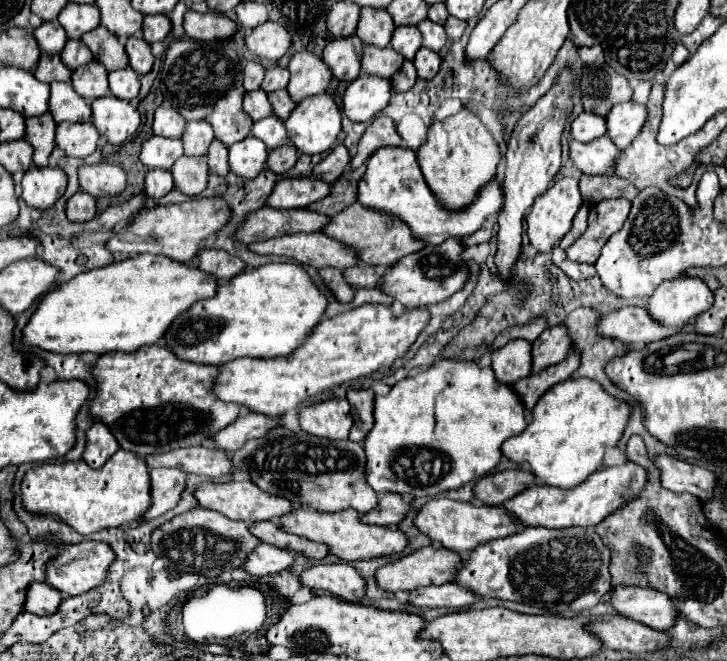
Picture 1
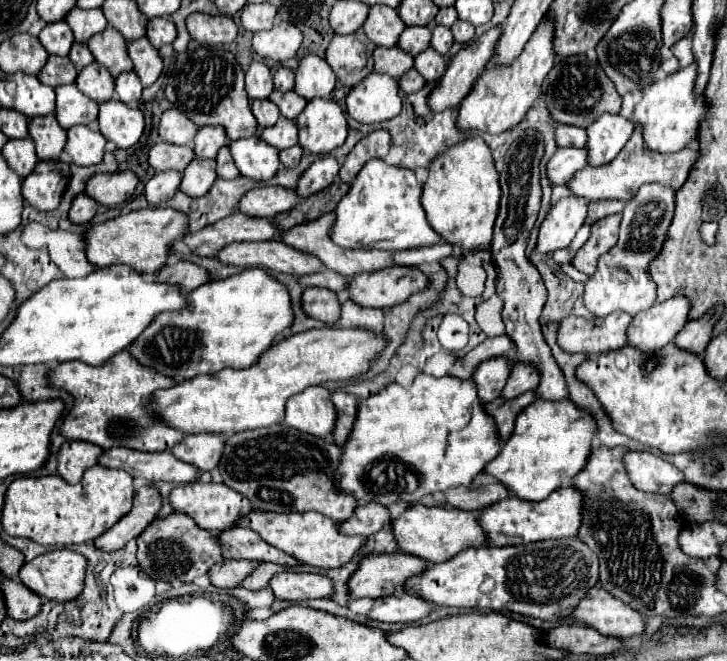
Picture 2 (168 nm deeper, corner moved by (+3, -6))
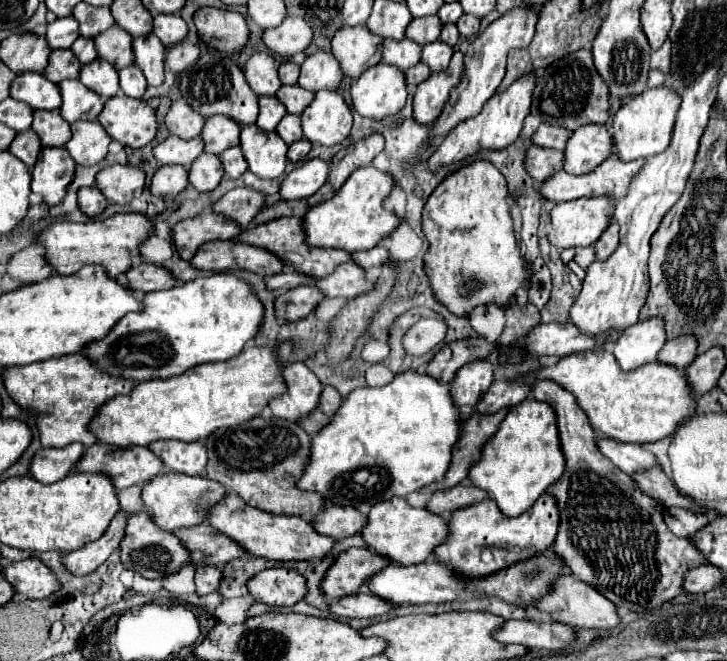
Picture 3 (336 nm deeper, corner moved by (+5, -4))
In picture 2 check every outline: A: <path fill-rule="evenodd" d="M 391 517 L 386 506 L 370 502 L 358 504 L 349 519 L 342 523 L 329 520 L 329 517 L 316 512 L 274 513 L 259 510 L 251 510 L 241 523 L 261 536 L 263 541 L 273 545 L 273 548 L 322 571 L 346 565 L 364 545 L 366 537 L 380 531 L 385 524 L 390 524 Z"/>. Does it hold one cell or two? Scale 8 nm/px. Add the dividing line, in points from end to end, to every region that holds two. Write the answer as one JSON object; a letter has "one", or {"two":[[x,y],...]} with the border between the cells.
{"A":{"two":[[338,523],[337,530],[342,534],[365,537]]}}

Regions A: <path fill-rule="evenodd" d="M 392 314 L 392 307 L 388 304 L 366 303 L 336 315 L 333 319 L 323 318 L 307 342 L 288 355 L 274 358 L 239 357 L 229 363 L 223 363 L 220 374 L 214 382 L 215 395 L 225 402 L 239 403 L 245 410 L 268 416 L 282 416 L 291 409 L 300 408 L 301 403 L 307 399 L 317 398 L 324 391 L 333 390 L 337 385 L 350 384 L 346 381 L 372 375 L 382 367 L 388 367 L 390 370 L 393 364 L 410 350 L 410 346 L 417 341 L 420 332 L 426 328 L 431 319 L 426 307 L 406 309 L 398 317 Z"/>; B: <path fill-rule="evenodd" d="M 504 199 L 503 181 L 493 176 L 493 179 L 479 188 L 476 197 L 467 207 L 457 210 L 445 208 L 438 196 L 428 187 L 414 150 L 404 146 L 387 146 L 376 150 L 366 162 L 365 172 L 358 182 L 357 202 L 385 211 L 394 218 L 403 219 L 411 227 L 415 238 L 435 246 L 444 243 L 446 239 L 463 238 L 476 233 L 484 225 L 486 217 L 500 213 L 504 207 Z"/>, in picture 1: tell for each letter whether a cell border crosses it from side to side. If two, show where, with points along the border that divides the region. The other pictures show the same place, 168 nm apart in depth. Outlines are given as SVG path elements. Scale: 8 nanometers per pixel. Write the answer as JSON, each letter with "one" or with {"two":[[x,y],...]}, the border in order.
{"A":"one","B":"one"}

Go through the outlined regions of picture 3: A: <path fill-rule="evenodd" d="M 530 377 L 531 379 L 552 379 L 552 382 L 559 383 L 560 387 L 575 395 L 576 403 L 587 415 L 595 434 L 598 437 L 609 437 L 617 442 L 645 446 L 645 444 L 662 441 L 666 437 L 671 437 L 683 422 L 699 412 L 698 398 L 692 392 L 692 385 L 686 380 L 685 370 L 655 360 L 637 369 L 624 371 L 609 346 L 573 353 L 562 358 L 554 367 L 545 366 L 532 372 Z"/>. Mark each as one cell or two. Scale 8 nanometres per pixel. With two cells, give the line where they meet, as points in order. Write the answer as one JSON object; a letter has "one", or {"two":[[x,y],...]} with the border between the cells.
{"A":"one"}

